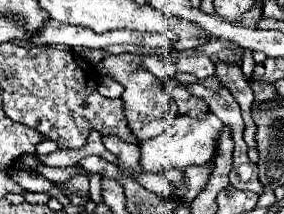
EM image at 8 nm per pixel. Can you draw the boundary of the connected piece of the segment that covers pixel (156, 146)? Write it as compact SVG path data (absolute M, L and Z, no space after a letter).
M208 113L206 119L190 119L190 117L178 115L174 125L168 127L164 133L140 143L140 167L148 173L160 173L168 169L184 171L186 167L206 165L212 157L214 139L222 131L222 127L224 127L222 121L214 113Z

